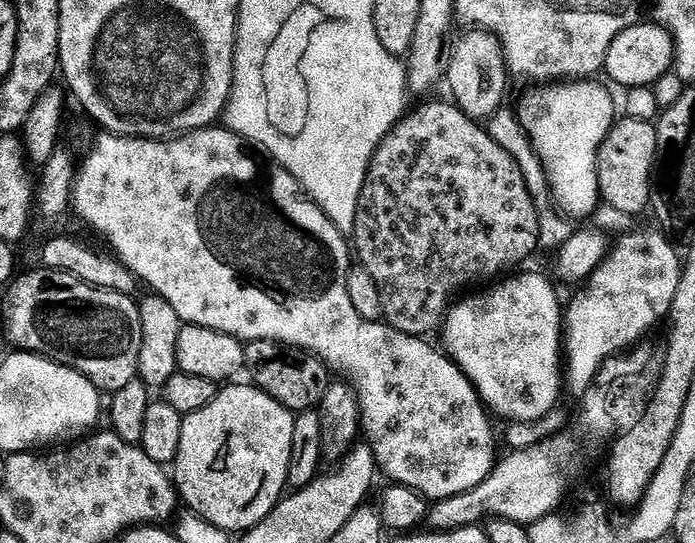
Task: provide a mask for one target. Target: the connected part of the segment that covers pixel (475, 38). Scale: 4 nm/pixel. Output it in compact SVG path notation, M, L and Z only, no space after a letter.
M472 30L464 35L466 36L457 44L453 54L451 51L444 78L446 84L448 80L448 86L453 96L451 99L456 107L472 121L484 122L490 119L503 105L506 82L509 82L510 75L500 41L494 34L483 30Z

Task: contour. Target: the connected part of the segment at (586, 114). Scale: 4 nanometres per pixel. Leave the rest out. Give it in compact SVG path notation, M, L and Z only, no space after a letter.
M556 82L532 92L518 107L521 126L548 175L551 195L568 212L586 216L599 205L600 183L596 154L608 136L608 115L617 117L606 89L594 82Z

